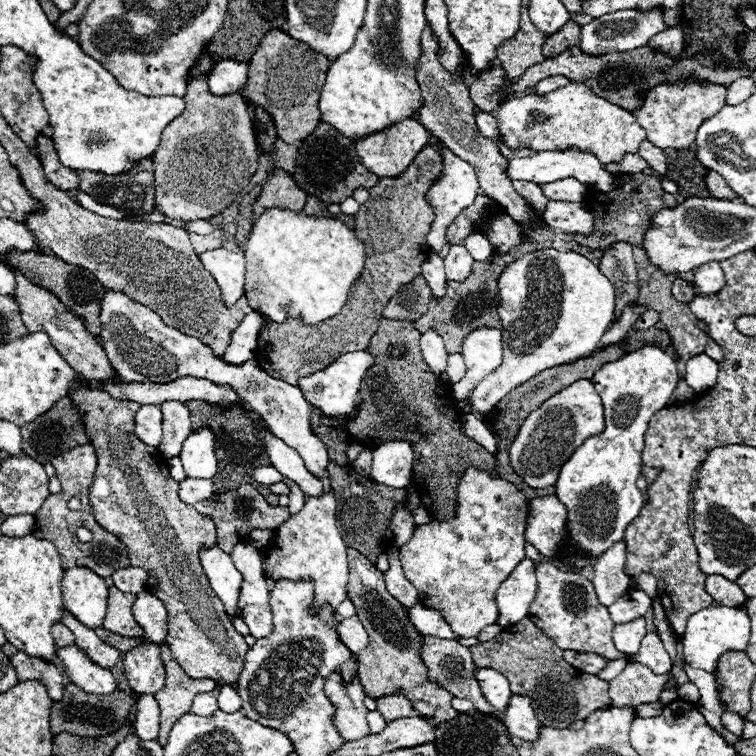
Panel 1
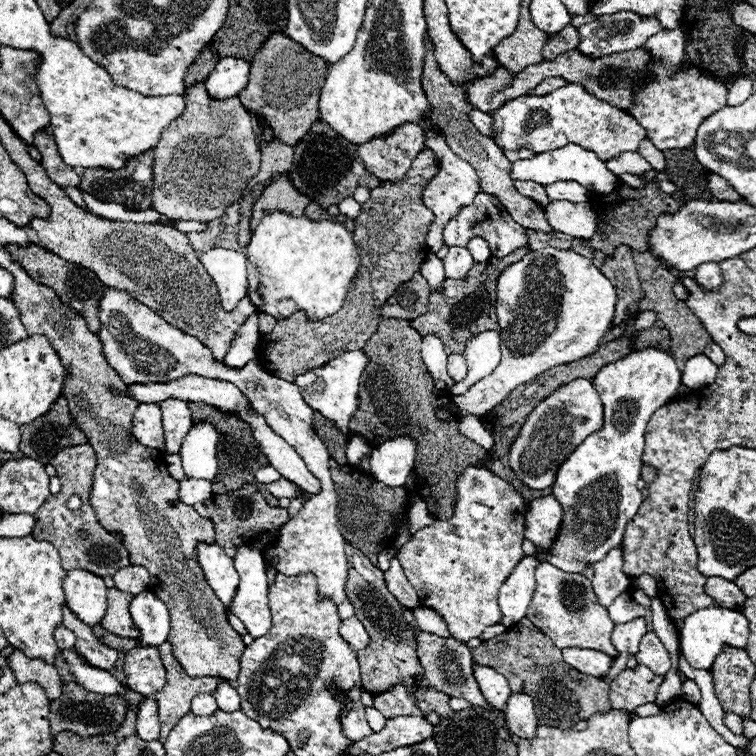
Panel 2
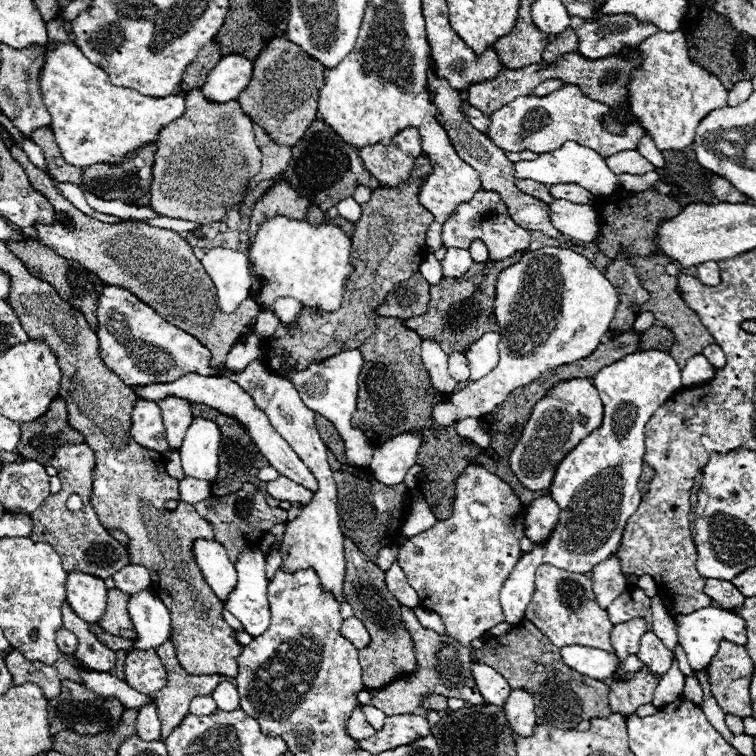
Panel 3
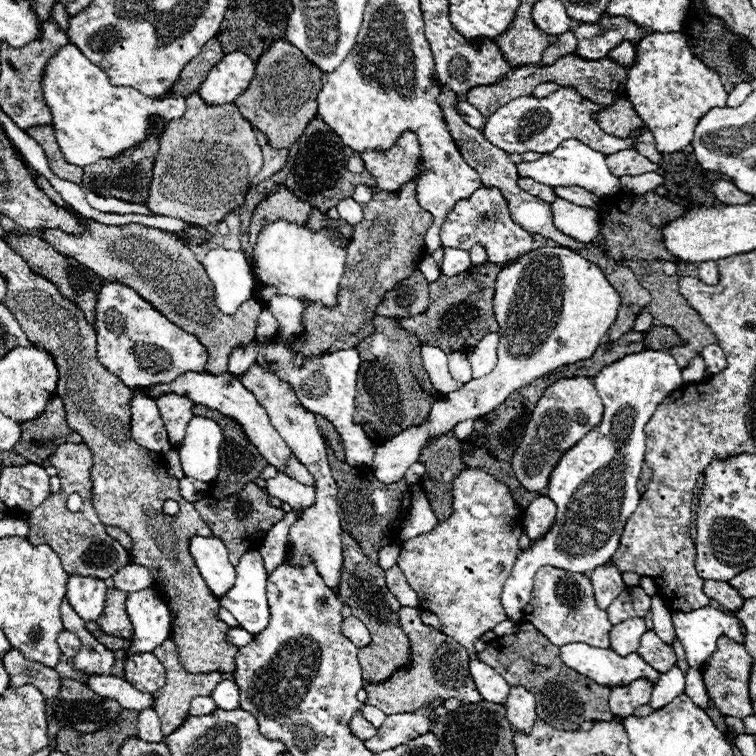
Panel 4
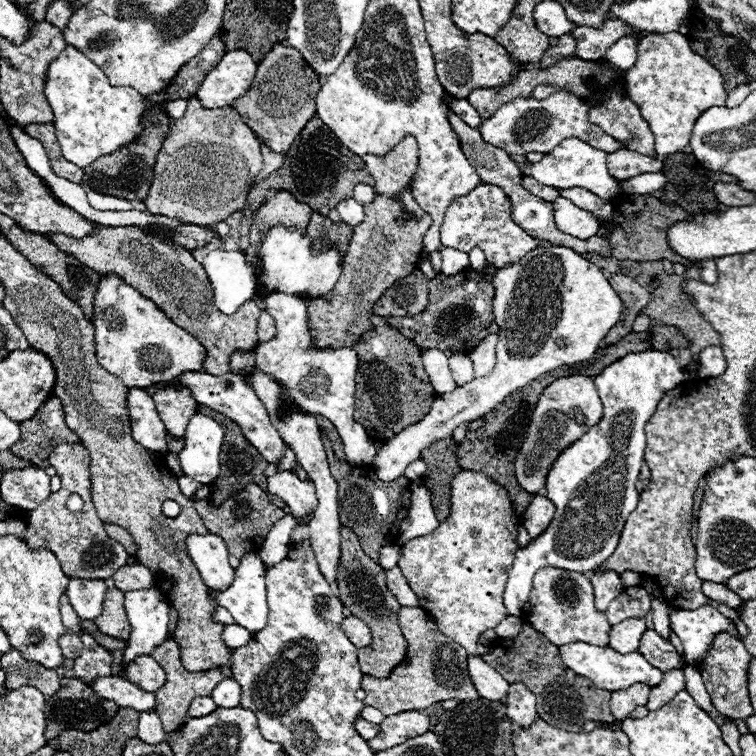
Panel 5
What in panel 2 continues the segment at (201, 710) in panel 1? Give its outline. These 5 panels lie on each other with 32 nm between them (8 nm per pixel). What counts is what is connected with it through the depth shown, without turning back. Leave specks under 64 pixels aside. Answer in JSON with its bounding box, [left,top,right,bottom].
[190,694,218,716]

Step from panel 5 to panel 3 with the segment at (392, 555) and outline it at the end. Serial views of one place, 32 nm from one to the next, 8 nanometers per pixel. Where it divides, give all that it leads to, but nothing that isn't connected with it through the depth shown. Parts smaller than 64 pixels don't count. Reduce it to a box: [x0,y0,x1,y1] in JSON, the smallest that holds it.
[376,546,398,570]

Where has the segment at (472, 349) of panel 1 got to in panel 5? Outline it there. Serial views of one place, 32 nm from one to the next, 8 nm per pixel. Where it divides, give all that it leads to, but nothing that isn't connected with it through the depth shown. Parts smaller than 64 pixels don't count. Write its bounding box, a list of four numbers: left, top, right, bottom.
[470,334,498,376]

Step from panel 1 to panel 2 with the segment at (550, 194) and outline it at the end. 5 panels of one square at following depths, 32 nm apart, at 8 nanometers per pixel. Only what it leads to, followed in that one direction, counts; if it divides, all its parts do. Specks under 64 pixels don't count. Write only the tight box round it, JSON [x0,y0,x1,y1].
[546,180,590,202]

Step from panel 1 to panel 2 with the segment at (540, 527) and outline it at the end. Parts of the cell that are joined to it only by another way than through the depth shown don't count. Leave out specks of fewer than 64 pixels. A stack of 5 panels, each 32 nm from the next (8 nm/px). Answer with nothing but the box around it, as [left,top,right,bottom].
[524,496,562,552]

